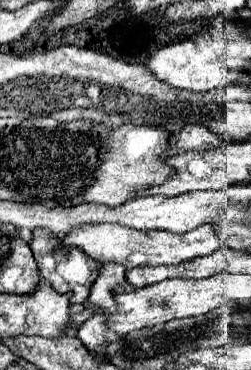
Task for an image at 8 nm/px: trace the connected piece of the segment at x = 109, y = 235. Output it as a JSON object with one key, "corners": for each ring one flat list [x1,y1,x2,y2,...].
{"corners":[[83,224,71,230,61,238,61,246,71,246,83,250,99,264,115,262,127,270,137,266,161,266,161,264,179,264,193,260,197,256,213,254,213,226,205,224,185,234,173,234,167,230,135,230,119,224]]}

